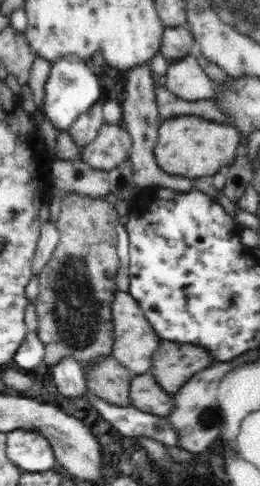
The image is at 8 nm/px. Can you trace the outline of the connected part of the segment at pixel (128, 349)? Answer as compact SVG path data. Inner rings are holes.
M116 292L111 305L114 321L114 343L112 355L129 369L132 375L142 375L152 368L151 357L158 349L161 339L146 320L140 304L129 293Z

